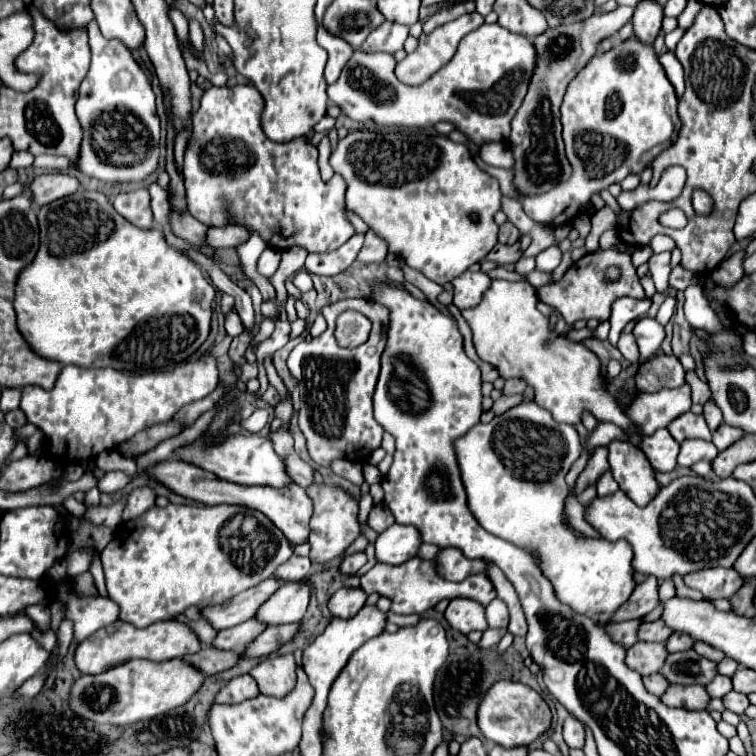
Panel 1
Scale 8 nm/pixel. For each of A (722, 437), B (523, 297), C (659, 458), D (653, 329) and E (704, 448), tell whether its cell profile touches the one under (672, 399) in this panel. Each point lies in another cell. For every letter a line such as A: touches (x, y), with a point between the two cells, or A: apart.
A: apart
B: touches (634, 424)
C: touches (654, 431)
D: apart
E: apart

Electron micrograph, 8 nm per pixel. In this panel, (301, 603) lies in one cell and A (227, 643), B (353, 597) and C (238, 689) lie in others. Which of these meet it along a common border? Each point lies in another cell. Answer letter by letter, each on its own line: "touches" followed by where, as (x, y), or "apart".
A: touches (259, 622)
B: apart
C: apart

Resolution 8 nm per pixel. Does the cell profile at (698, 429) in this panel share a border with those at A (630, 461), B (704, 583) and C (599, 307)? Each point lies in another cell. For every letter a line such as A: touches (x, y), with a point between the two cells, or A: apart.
A: apart
B: apart
C: apart

